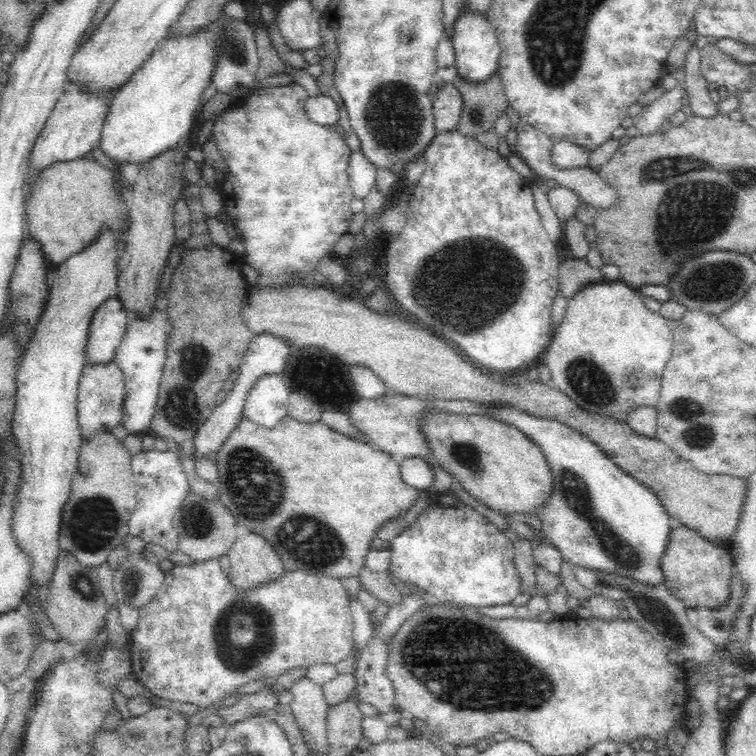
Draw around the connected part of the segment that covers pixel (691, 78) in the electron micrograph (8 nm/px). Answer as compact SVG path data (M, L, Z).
M693 46L688 50L685 60L685 91L689 98L689 105L692 114L702 115L702 117L710 118L710 116L720 115L720 107L718 103L714 103L708 95L708 86L705 77L700 70L701 66L701 49Z

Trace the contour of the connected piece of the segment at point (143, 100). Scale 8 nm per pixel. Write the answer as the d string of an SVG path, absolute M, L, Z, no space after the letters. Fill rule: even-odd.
M225 19L213 21L204 32L190 36L166 36L154 53L126 85L113 93L103 118L99 147L119 164L146 165L146 162L183 146L190 138L194 116L202 106L201 96L210 85L219 34Z

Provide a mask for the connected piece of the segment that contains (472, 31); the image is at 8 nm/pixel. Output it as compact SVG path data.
M466 10L457 22L454 22L454 36L452 45L455 52L455 66L458 75L468 83L474 83L474 86L486 83L496 72L498 60L500 58L500 45L498 37L487 22L486 16L481 14L471 14L471 10Z

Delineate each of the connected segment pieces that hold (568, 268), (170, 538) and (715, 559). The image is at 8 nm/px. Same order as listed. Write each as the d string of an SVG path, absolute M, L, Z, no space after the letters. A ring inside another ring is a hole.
M566 257L559 262L559 288L562 295L572 298L583 286L609 282L599 268L588 265L586 258Z
M171 445L166 451L152 449L131 456L137 503L129 518L129 535L131 538L138 536L148 544L158 544L168 552L179 549L178 535L173 532L172 520L191 490L178 451Z
M682 526L670 530L665 551L661 563L666 575L664 584L687 608L722 608L730 600L730 592L735 592L734 588L730 588L730 576L735 564L726 545L710 542L698 532Z

